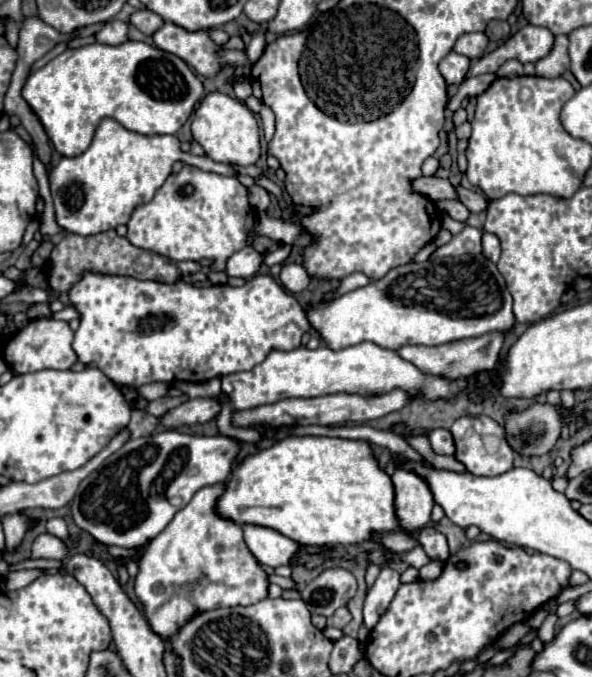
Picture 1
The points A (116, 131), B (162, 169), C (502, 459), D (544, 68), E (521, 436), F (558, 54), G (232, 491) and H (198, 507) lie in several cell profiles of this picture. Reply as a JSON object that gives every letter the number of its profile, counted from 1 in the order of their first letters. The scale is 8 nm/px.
{"A":1,"B":1,"C":2,"D":3,"E":4,"F":3,"G":5,"H":6}

